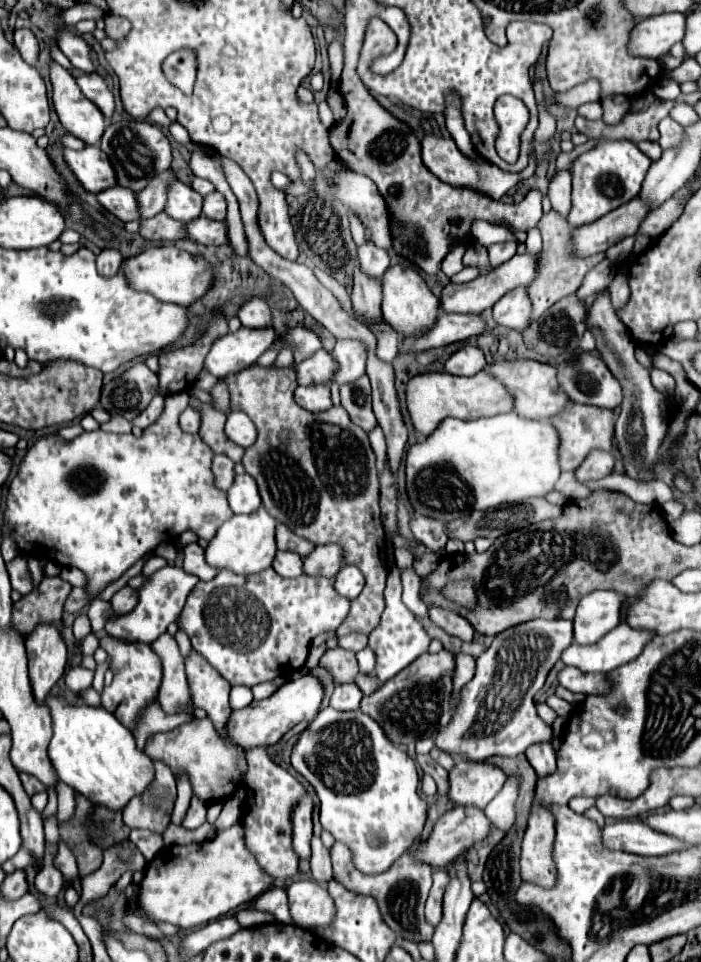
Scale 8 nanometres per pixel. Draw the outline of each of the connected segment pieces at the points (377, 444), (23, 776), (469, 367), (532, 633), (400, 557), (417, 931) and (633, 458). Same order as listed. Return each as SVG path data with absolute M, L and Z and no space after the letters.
M376 426L374 430L370 430L368 436L370 436L372 450L376 452L376 458L378 458L378 472L382 472L382 468L384 468L384 454L386 454L386 440L384 440L382 428Z
M20 772L20 780L22 780L22 784L24 784L24 790L28 792L28 794L36 794L36 792L42 792L42 790L46 790L44 786L42 786L42 782L38 782L38 778L34 778L34 776L30 776L30 774L26 774L26 772Z
M464 346L446 360L444 370L454 376L474 376L484 366L486 366L486 360L482 350L478 346Z
M530 620L526 624L518 624L510 630L500 632L494 636L492 646L476 658L476 674L470 680L470 684L464 686L460 704L456 712L452 714L450 724L438 732L436 746L442 750L450 750L454 756L470 758L474 762L482 762L490 756L518 756L526 748L542 742L552 742L552 728L536 714L534 708L534 694L544 686L548 672L552 666L560 660L562 650L572 644L572 622L570 620Z
M394 548L393 555L394 555L394 559L396 560L395 565L401 571L405 568L412 567L414 562L414 557L409 551L401 548Z
M336 842L332 846L330 856L332 856L332 872L334 872L332 880L334 882L342 884L344 888L348 888L352 892L374 896L384 922L404 940L412 940L416 944L430 942L430 938L434 934L434 926L430 926L430 922L426 922L426 916L424 916L424 902L426 902L428 890L432 886L432 870L428 866L422 866L422 864L414 862L414 858L410 858L410 854L404 854L386 872L374 874L374 876L364 876L358 870L354 870L352 854L342 842Z
M608 290L598 292L590 310L586 310L586 328L596 338L596 350L600 352L602 360L606 362L606 366L622 386L624 400L620 406L620 414L616 418L616 438L624 456L624 472L638 480L652 480L652 470L658 458L658 450L668 430L664 394L652 386L650 370L636 362L634 358L636 342L630 330L626 328L626 324L620 322L616 310L612 308Z

